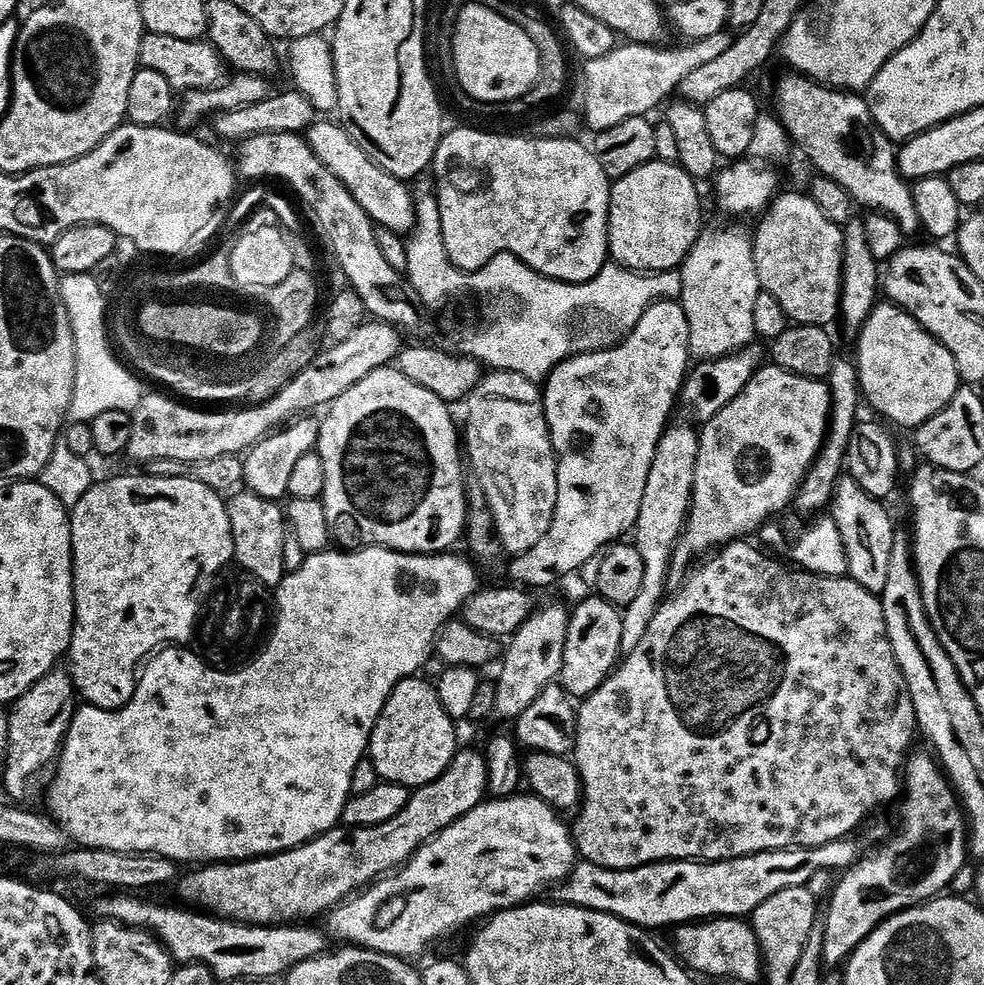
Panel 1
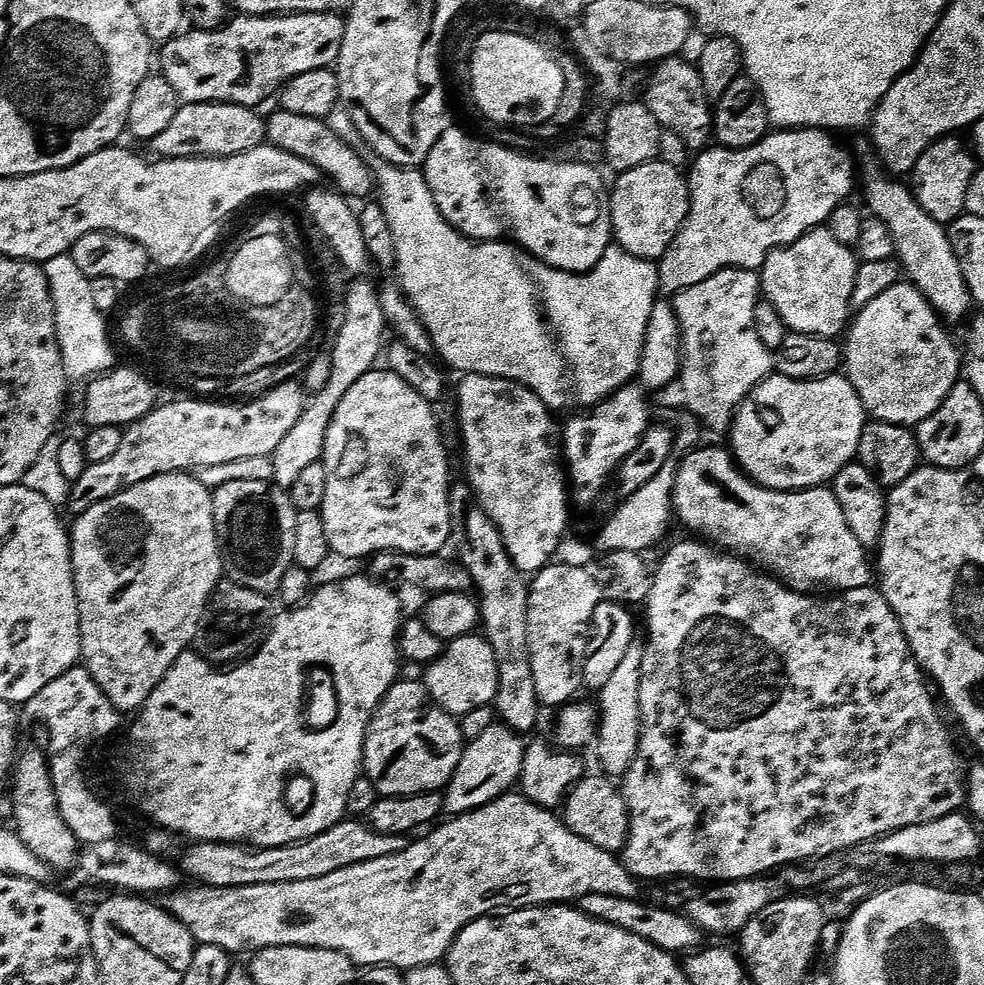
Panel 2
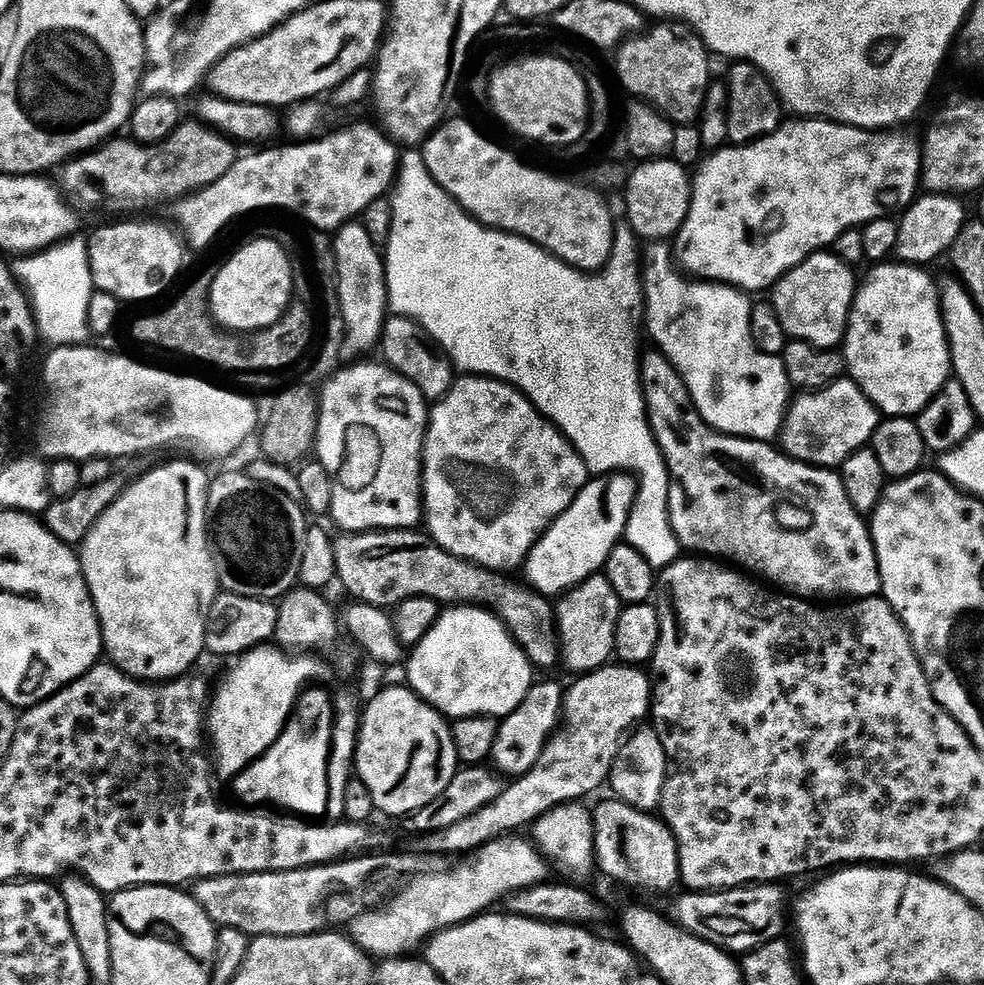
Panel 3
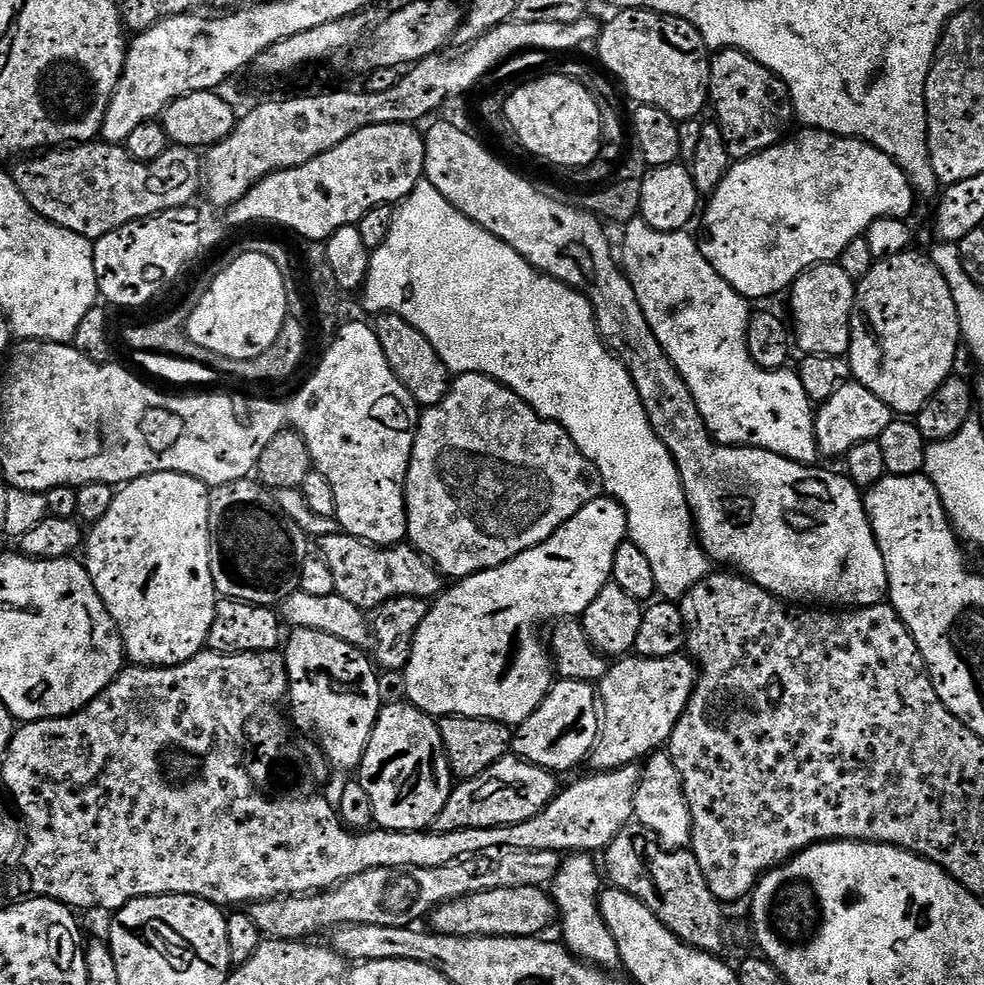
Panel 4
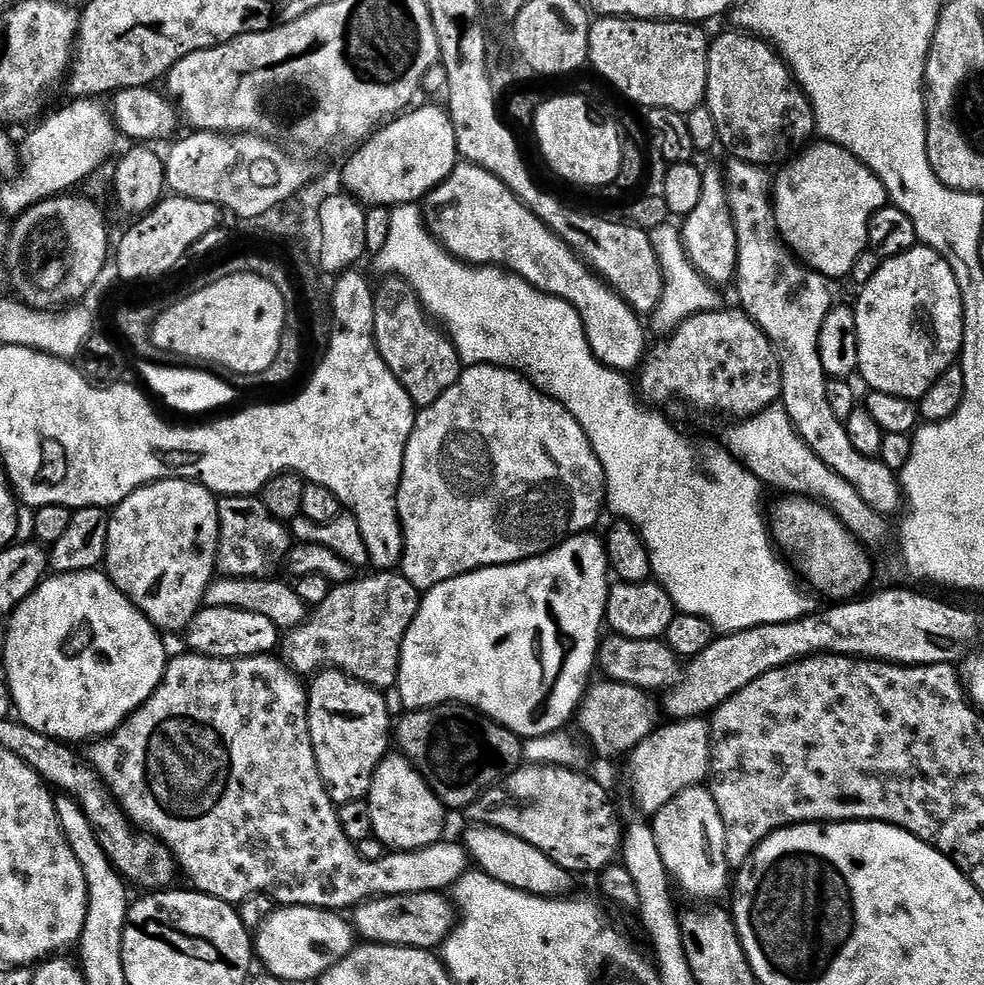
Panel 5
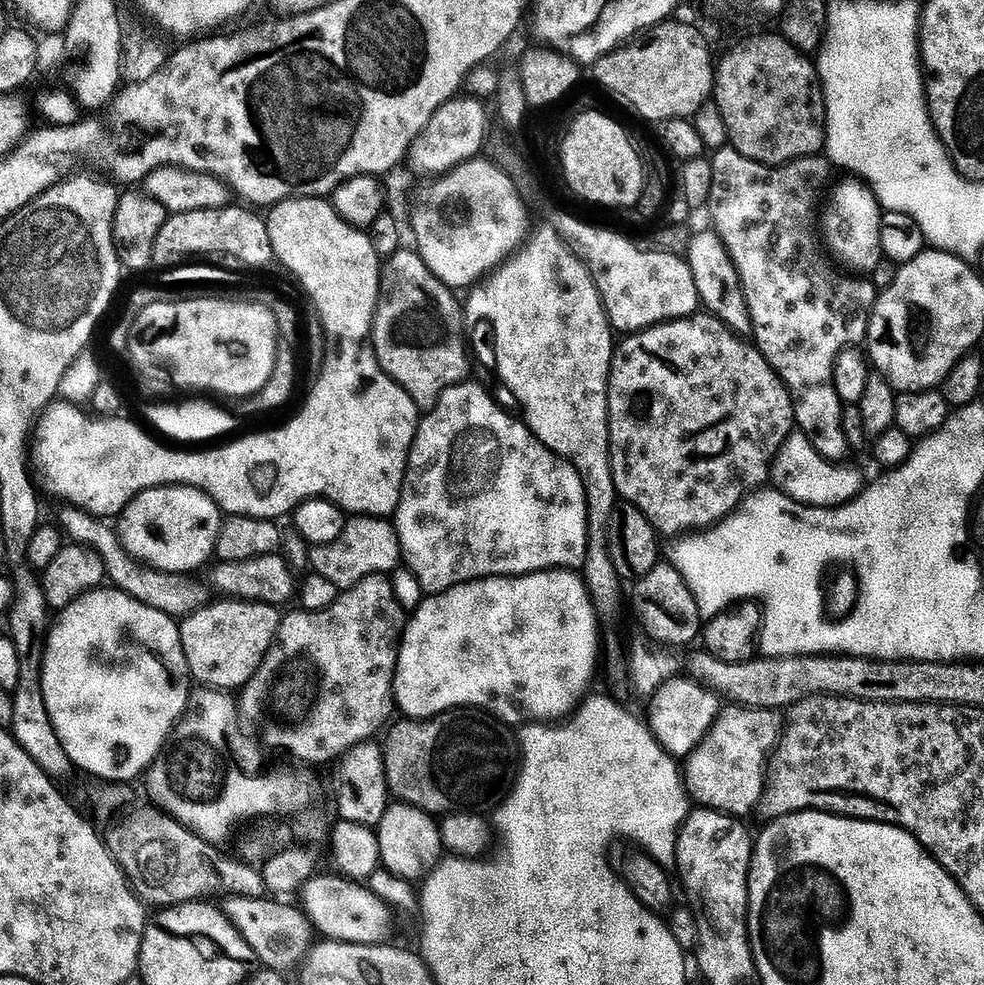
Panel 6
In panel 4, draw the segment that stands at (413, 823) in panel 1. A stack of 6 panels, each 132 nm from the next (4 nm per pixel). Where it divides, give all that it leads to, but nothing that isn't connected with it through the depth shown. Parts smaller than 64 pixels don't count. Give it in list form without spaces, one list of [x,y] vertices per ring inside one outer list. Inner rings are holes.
[[[560,678],[553,683],[539,710],[515,729],[510,748],[513,755],[523,760],[562,774],[587,761],[596,746],[599,721],[595,685],[591,681]],[[576,731],[578,734],[572,734]]]

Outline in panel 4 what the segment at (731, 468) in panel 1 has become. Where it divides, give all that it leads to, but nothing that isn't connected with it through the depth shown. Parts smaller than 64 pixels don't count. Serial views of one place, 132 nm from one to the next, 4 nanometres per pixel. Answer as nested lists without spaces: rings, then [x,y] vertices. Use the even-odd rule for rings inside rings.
[[[855,382],[841,384],[838,391],[819,405],[816,417],[816,446],[821,457],[840,456],[847,457],[854,446],[867,440],[879,440],[882,430],[890,426],[894,413],[882,398],[870,394],[866,386]]]

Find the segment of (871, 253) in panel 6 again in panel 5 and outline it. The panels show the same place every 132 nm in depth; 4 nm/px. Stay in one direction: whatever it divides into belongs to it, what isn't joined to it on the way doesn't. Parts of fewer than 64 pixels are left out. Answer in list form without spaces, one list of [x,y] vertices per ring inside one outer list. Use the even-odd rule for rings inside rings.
[[[812,142],[807,145],[791,161],[792,168],[781,167],[780,173],[775,173],[774,176],[774,207],[776,210],[776,227],[780,229],[781,237],[785,244],[792,249],[793,253],[803,263],[807,264],[809,268],[812,268],[816,272],[822,273],[823,276],[829,278],[835,278],[835,276],[848,276],[852,272],[852,267],[856,264],[856,259],[864,252],[864,247],[869,247],[870,244],[870,225],[872,223],[872,216],[879,210],[879,208],[885,207],[889,203],[890,193],[887,188],[884,187],[884,183],[880,181],[880,177],[864,165],[864,161],[857,158],[854,153],[849,152],[840,144],[834,144],[831,142]]]

